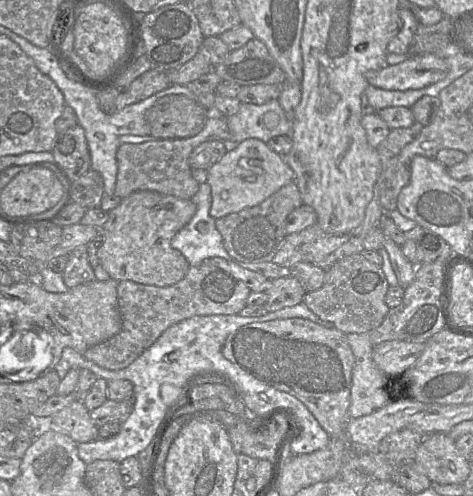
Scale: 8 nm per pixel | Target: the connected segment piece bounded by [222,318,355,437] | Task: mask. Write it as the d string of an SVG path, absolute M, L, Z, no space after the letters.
M303 318L252 323L226 338L222 354L259 382L301 401L330 437L346 434L355 360L343 332Z

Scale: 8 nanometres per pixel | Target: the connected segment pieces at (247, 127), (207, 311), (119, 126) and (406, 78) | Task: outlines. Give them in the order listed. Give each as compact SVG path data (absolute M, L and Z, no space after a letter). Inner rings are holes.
M270 100L263 104L240 103L239 111L228 116L227 126L230 132L230 140L238 143L256 138L265 143L276 136L290 135L292 122L288 121L278 100ZM268 112L278 115L279 121L273 129L265 127L263 116Z
M220 257L205 259L190 266L182 280L168 287L120 281L117 300L122 328L110 339L90 347L83 356L111 371L124 369L152 346L170 326L194 316L238 314L247 306L250 293L245 283L233 275L229 261Z
M170 85L170 87L131 105L110 116L110 122L115 126L118 135L150 135L149 127L146 123L145 113L155 102L164 96L171 94L182 94L197 101L194 95L185 85Z
M433 53L409 55L408 59L377 71L369 71L365 77L371 86L383 90L406 91L421 89L443 80L449 73L446 58Z

